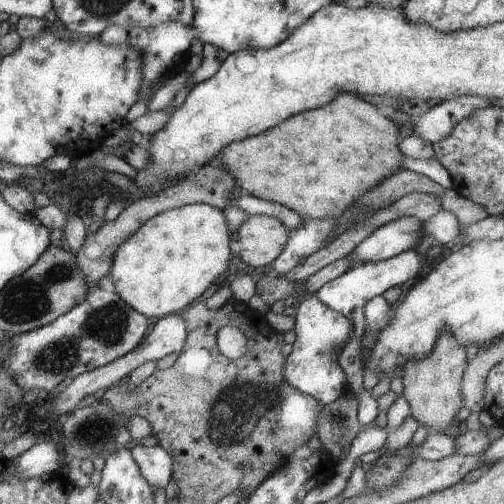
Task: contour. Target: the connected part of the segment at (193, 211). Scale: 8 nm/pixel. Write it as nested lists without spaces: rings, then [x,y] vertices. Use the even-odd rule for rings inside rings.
[[[191,203],[163,211],[142,224],[116,250],[109,271],[116,289],[115,294],[132,311],[146,319],[162,319],[171,313],[182,313],[229,268],[234,257],[230,248],[232,238],[224,212],[218,207],[206,203]]]

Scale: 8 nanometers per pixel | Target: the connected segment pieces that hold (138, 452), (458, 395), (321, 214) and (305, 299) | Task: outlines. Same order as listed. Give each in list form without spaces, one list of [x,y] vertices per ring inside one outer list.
[[[134,444],[131,448],[132,457],[140,468],[142,477],[153,487],[164,489],[173,474],[173,461],[162,446],[148,448]]]
[[[442,328],[438,340],[430,354],[422,360],[410,358],[401,370],[403,377],[403,396],[410,404],[411,415],[419,426],[426,428],[428,433],[443,434],[452,426],[459,424],[456,418],[458,412],[464,407],[462,398],[461,380],[466,368],[466,348],[460,346],[454,338],[450,328]]]
[[[338,94],[322,108],[300,112],[254,138],[248,137],[228,144],[218,157],[224,170],[236,178],[236,186],[249,195],[283,204],[306,218],[339,218],[358,198],[362,198],[385,178],[402,170],[400,162],[404,154],[398,150],[398,144],[403,138],[396,126],[376,110],[376,106],[358,96]]]
[[[304,294],[295,303],[296,340],[290,355],[285,358],[284,376],[294,389],[304,395],[316,398],[320,404],[330,404],[338,400],[349,386],[344,369],[338,365],[338,352],[343,350],[350,340],[354,324],[352,319],[342,313],[334,312],[314,294]]]

